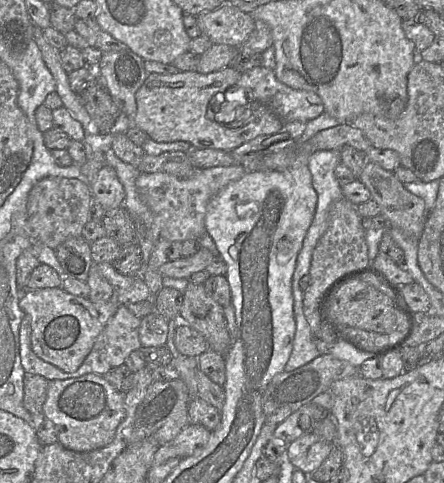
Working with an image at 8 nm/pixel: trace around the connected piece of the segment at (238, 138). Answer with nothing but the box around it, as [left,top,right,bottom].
[80,67,284,184]

